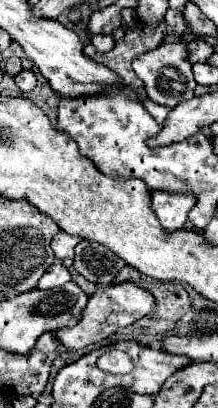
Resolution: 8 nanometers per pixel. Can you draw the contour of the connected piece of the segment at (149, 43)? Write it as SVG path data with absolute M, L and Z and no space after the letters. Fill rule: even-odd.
M165 22L155 26L155 28L145 28L143 24L137 24L135 28L125 30L125 36L115 42L115 50L111 50L107 54L99 54L99 52L95 52L93 46L85 46L85 54L89 54L99 64L103 64L103 66L111 68L113 72L117 72L123 78L125 86L135 90L137 96L147 98L147 94L141 92L143 82L135 76L135 72L131 68L131 62L137 56L157 48L163 40L163 30L165 30Z

